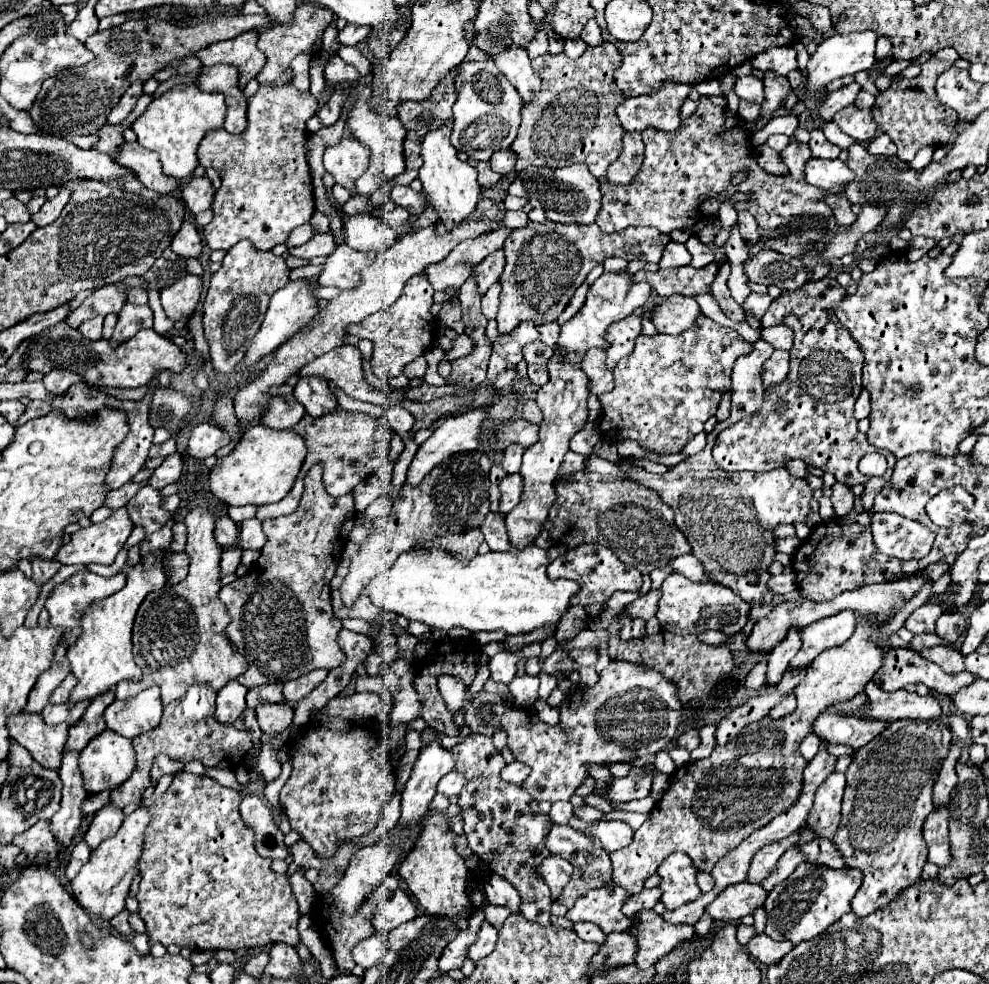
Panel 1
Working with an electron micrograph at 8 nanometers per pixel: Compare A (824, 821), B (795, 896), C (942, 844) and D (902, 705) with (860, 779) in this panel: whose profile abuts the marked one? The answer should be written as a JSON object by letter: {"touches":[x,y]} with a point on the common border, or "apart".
{"A":{"touches":[840,805]},"B":{"touches":[858,887]},"C":{"touches":[923,836]},"D":{"touches":[916,719]}}

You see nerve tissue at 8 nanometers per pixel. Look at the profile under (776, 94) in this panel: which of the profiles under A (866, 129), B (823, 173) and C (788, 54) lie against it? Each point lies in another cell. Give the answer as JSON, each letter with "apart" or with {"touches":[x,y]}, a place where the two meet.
{"A":"apart","B":"apart","C":{"touches":[775,72]}}

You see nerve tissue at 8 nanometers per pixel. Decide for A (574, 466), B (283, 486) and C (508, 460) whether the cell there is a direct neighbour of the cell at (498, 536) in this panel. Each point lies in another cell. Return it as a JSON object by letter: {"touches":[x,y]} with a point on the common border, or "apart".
{"A":"apart","B":"apart","C":"apart"}

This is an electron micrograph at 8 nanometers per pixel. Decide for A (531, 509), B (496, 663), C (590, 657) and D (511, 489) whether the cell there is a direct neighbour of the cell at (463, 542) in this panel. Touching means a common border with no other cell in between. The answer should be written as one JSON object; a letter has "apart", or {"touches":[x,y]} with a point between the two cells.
{"A":"apart","B":"apart","C":"apart","D":"apart"}

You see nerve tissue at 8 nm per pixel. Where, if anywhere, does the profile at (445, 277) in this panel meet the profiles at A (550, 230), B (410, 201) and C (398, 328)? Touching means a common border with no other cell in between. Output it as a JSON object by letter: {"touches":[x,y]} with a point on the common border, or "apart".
{"A":{"touches":[505,239]},"B":"apart","C":{"touches":[429,281]}}

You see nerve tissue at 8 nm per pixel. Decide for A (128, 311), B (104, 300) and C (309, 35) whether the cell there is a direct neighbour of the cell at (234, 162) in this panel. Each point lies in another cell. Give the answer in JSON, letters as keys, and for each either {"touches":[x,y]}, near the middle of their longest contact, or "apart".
{"A":"apart","B":"apart","C":{"touches":[275,84]}}

